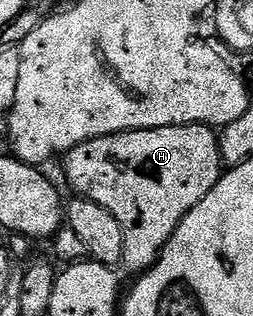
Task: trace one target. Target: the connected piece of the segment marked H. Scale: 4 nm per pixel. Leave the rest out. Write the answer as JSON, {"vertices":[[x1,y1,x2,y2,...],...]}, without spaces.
{"vertices":[[193,123,183,127,157,127,147,131,121,131,115,135,105,135,99,139,89,139,87,143,81,143,78,147,73,147,65,156,66,179,70,182,71,189,75,191,73,194,83,199,90,199,96,205,108,209,108,213,112,213,112,217,116,217,116,221,120,221,124,233,124,253,122,254,120,267,121,270,126,270,130,277,137,277,154,266,154,262,162,254,166,242,172,237,172,233,178,228,180,221,184,221,186,214,196,205,200,205,200,201,204,201,204,197,208,197,208,193,212,193,212,189,222,178,224,164,222,162,221,147,218,144,219,138,219,132,215,128,205,127,203,123]]}

